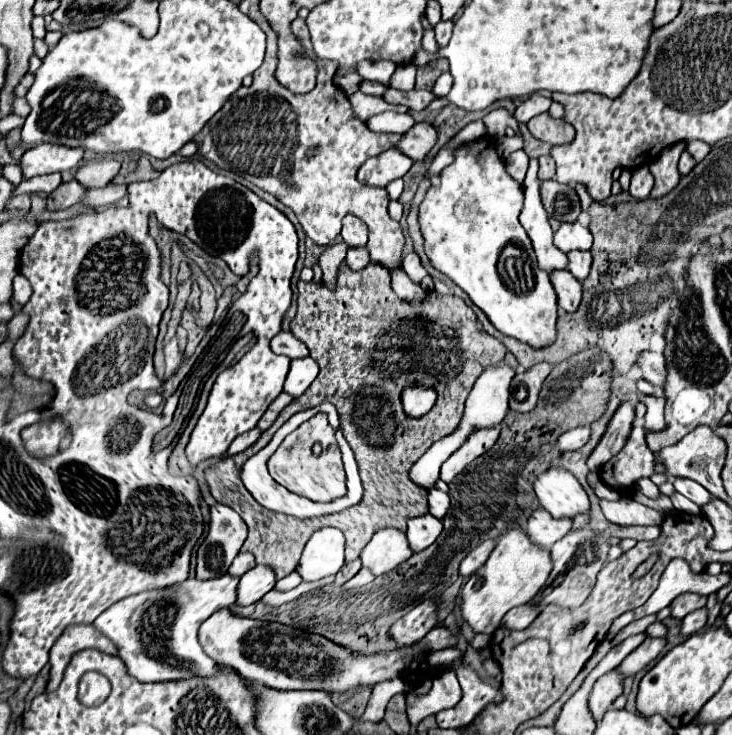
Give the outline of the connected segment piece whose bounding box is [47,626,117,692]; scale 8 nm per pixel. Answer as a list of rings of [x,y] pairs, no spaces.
[[[69,626],[57,644],[51,648],[51,672],[49,672],[49,684],[47,692],[53,692],[63,678],[63,672],[71,660],[71,656],[85,648],[99,648],[105,654],[117,654],[115,644],[105,638],[101,632],[97,632],[93,626]]]

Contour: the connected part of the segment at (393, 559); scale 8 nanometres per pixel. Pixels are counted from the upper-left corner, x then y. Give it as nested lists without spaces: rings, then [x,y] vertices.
[[[385,528],[375,532],[371,542],[361,552],[361,562],[365,568],[371,570],[373,576],[381,576],[407,558],[411,558],[411,548],[407,544],[407,538],[403,532]]]

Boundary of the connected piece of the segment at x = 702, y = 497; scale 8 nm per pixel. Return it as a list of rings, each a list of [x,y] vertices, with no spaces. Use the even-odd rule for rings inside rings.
[[[673,478],[673,486],[679,494],[687,496],[689,500],[693,500],[697,506],[703,506],[711,500],[711,494],[705,492],[705,488],[701,488],[701,484],[697,484],[695,480],[685,480],[685,478]]]

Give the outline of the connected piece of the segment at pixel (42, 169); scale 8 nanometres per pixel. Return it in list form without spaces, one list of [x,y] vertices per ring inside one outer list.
[[[39,144],[23,154],[19,168],[25,180],[41,174],[63,172],[75,168],[83,158],[83,152],[83,148],[69,148],[61,144]]]

